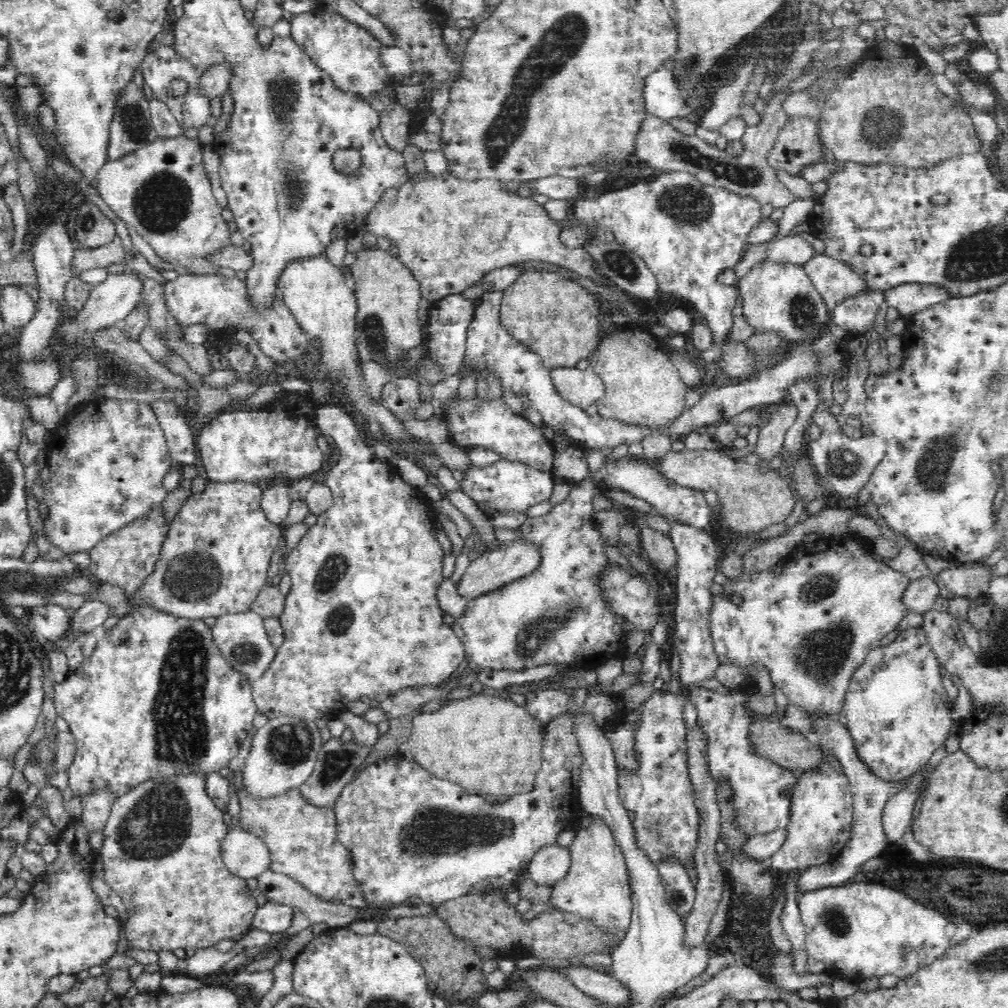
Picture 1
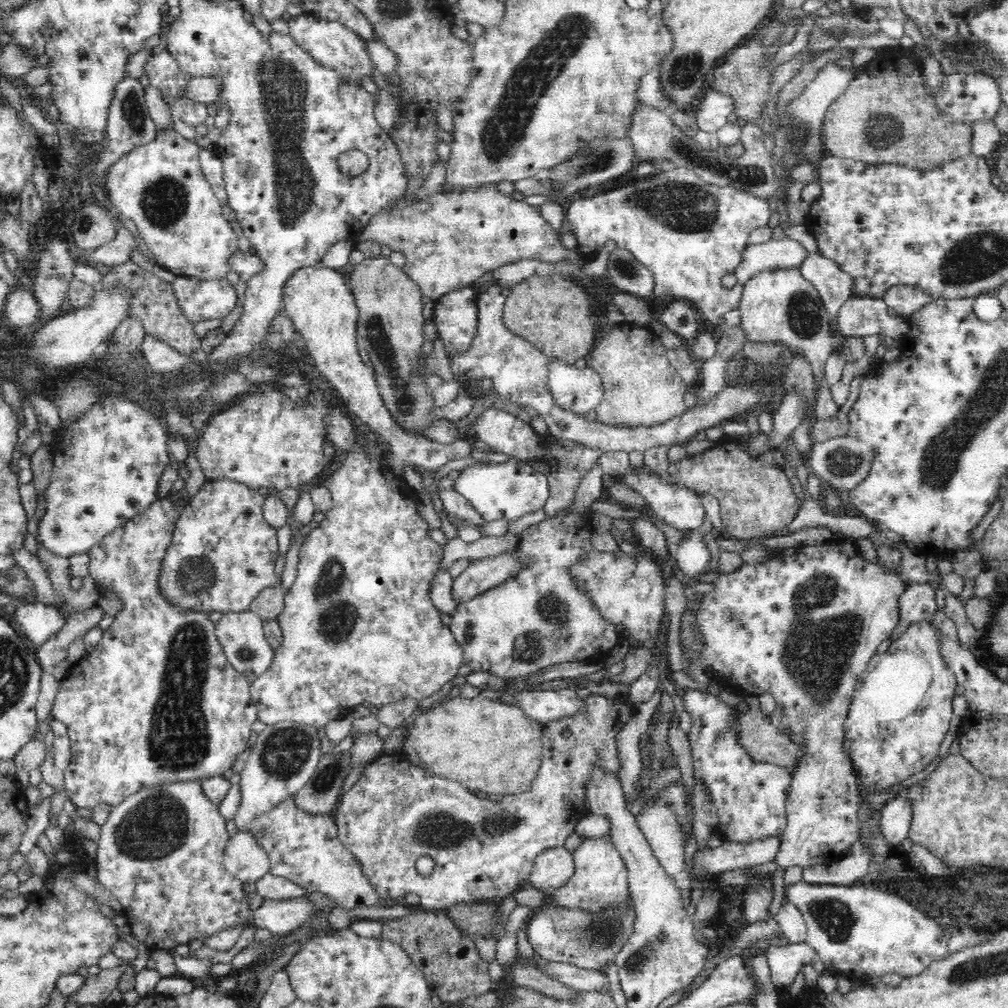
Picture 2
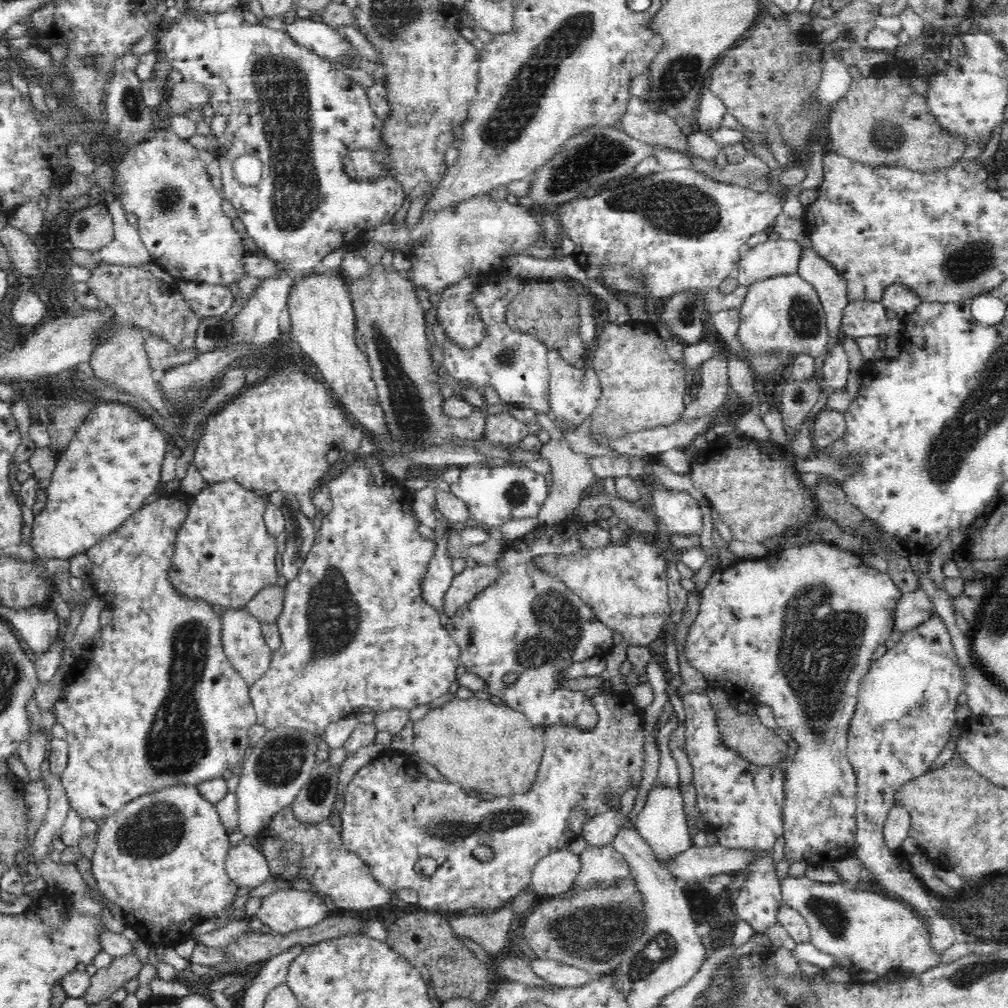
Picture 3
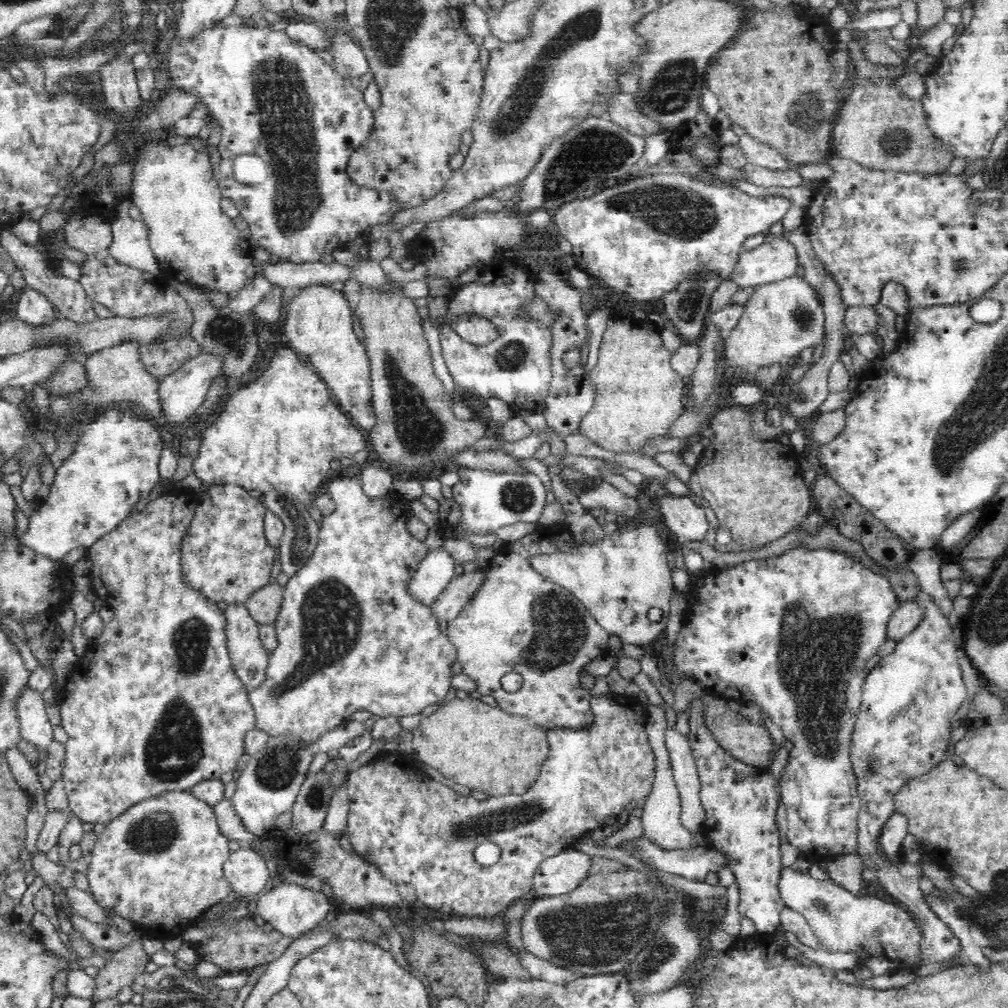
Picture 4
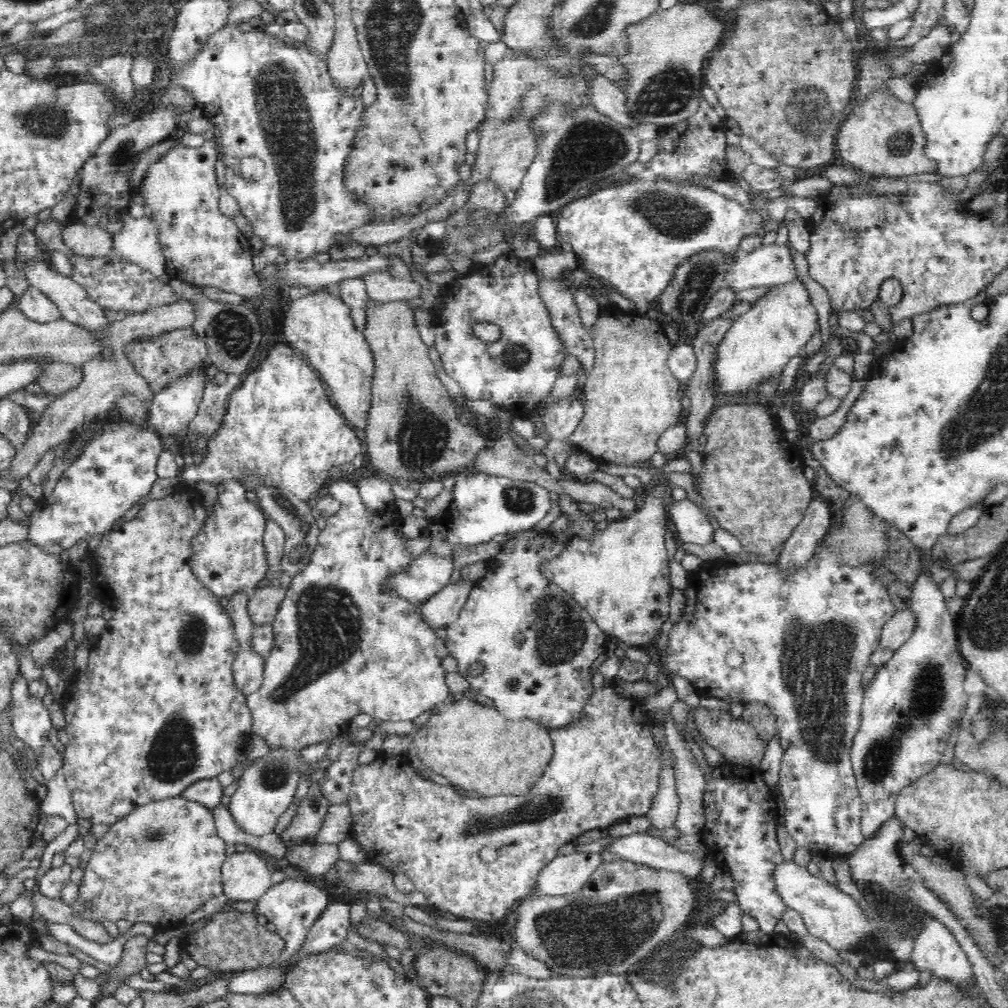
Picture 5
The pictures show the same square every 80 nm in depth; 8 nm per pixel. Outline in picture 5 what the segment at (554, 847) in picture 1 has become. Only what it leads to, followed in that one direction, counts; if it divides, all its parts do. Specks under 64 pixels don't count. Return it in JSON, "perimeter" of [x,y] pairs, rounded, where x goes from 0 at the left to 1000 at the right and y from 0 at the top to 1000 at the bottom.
{"perimeter":[[[591,845],[552,848],[533,867],[531,883],[535,888],[548,890],[570,886],[597,855],[597,849]]]}

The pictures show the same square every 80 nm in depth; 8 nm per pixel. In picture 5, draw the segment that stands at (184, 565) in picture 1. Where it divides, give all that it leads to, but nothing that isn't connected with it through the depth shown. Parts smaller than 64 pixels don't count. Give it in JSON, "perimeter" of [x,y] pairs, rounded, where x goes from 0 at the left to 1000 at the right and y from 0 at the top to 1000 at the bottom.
{"perimeter":[[[234,477],[216,481],[214,498],[204,502],[202,520],[188,538],[188,567],[216,595],[241,588],[250,590],[266,567],[266,547],[261,538],[265,513],[258,500],[248,498],[244,489],[243,482]]]}

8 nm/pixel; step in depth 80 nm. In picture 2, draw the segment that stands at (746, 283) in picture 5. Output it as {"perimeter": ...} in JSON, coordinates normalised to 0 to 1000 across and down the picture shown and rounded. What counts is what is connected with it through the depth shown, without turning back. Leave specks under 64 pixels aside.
{"perimeter":[[[779,234],[756,242],[741,243],[735,262],[729,266],[731,280],[738,282],[747,272],[760,267],[793,266],[804,250],[796,241]]]}

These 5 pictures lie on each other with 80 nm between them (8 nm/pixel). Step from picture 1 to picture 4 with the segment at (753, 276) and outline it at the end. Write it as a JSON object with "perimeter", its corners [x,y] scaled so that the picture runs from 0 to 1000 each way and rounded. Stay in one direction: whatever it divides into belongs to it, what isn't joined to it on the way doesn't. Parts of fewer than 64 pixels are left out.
{"perimeter":[[[788,273],[749,284],[748,291],[738,303],[737,313],[733,315],[732,321],[718,334],[719,365],[726,368],[727,375],[730,370],[736,370],[748,380],[749,369],[753,363],[791,356],[796,347],[810,345],[817,339],[817,327],[818,310],[815,301],[812,300],[812,292],[808,285],[794,274]]]}

